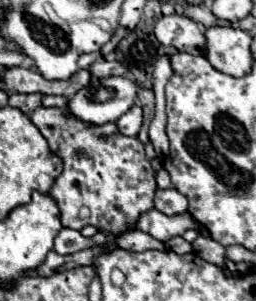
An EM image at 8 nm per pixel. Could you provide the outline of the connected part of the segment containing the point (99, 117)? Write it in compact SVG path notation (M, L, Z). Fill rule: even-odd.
M105 77L89 83L69 97L65 113L91 123L105 125L117 121L133 105L137 97L137 85L127 77Z

